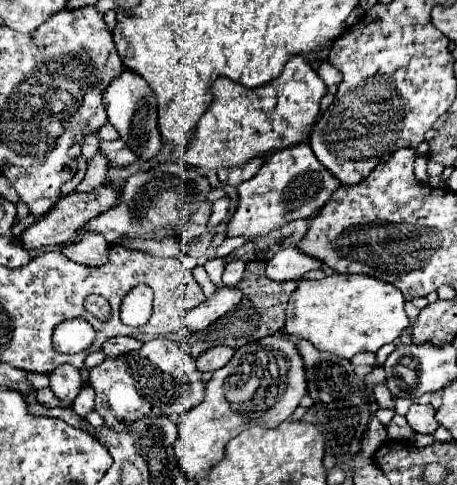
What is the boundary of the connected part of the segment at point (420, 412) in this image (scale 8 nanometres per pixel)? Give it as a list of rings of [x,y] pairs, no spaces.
[[[414,403],[410,407],[410,411],[406,413],[406,421],[416,433],[434,433],[438,429],[438,421],[434,419],[434,407],[432,405]]]

